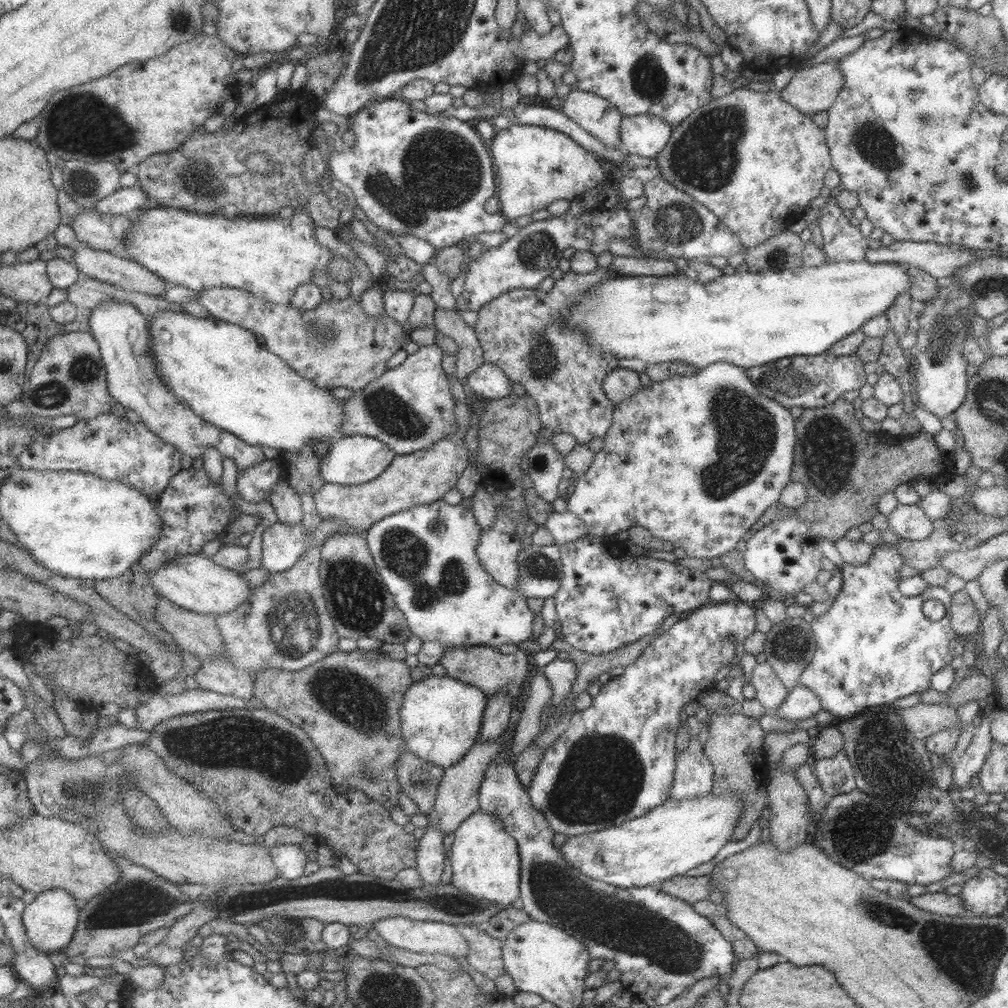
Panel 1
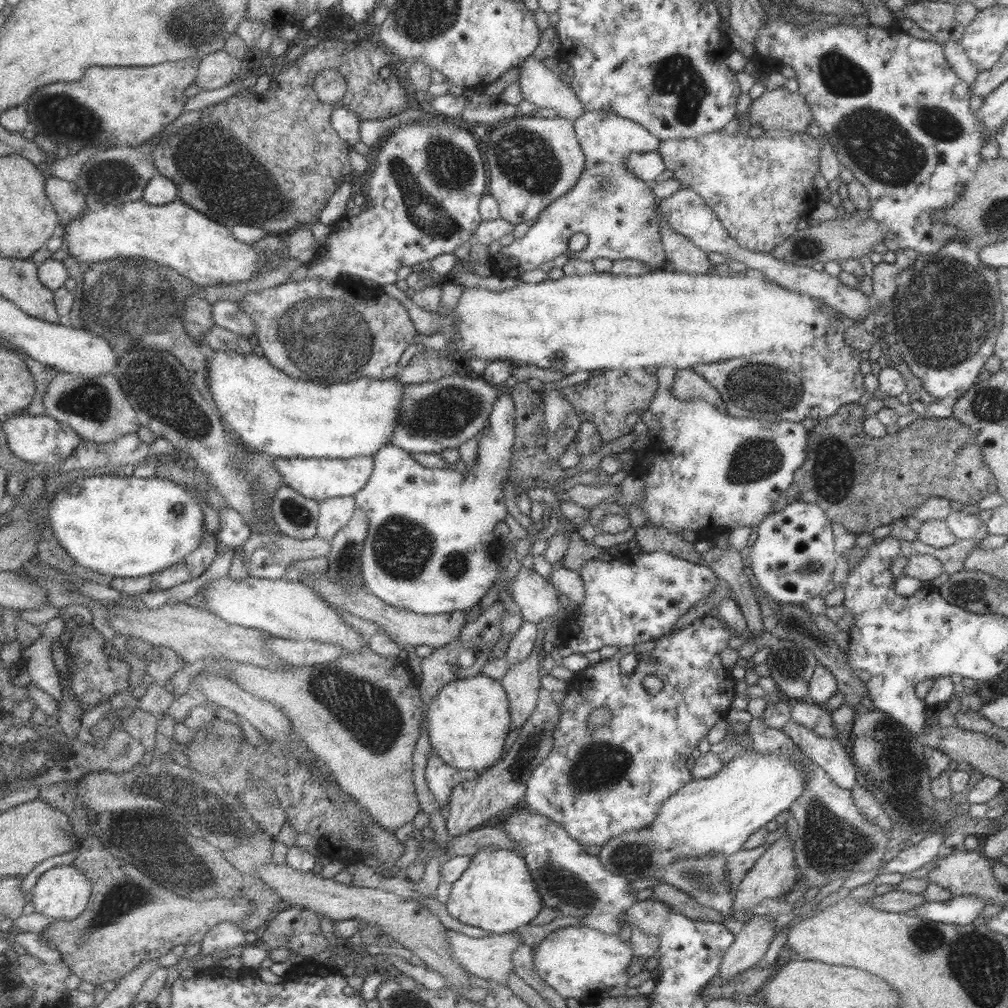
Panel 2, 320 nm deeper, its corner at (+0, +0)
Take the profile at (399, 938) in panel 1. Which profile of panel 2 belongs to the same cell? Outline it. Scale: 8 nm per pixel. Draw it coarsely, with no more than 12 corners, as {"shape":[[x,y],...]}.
{"shape":[[448,931],[451,956],[469,974],[503,986],[517,933],[473,938]]}

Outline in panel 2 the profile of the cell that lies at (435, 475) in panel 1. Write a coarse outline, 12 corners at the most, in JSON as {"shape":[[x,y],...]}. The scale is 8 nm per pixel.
{"shape":[[351,496],[319,501],[315,538],[331,541],[356,508]]}

